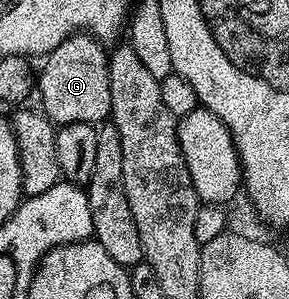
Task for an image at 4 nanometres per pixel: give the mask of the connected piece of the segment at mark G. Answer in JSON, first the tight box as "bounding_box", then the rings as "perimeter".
{"bounding_box":[37,32,111,126],"perimeter":[[[86,32],[70,34],[64,42],[57,44],[50,54],[42,59],[43,67],[37,70],[37,99],[42,113],[46,114],[52,122],[59,126],[71,124],[103,124],[111,116],[111,85],[109,84],[109,61],[108,51],[104,43],[97,38],[92,38]]]}

